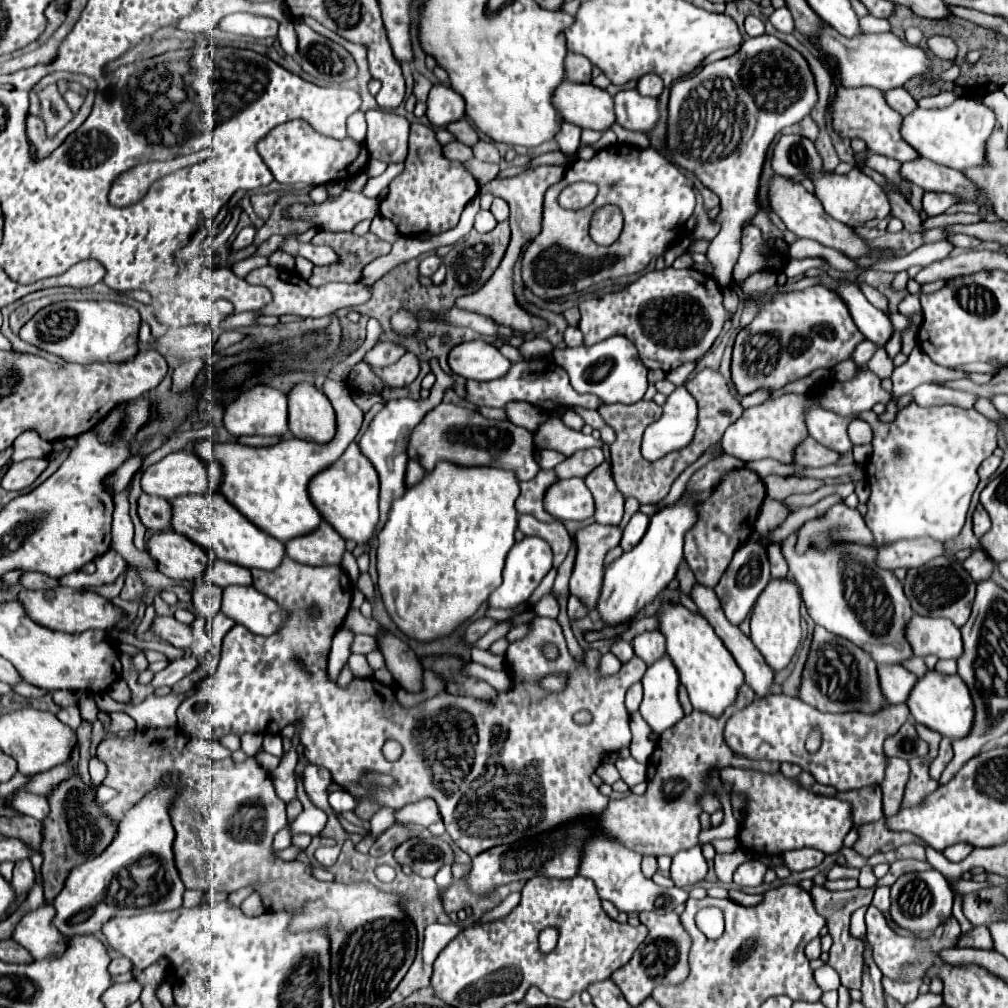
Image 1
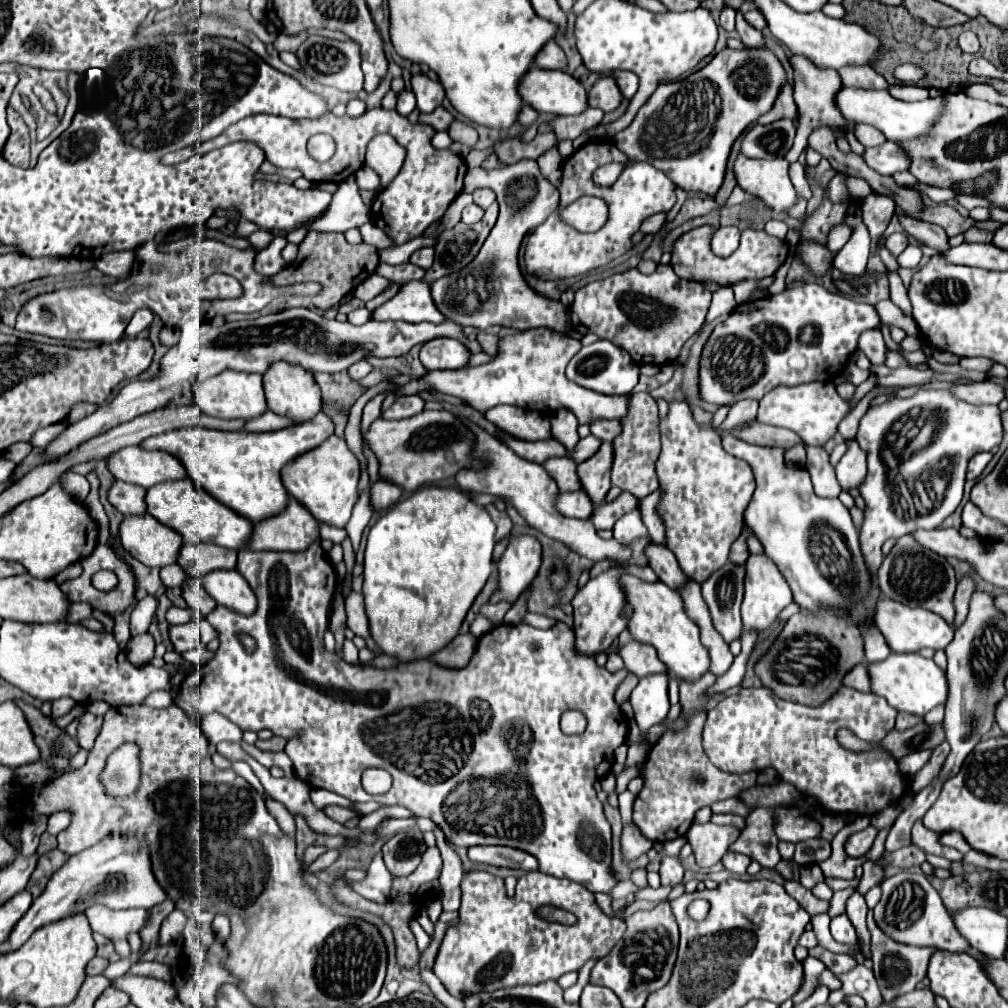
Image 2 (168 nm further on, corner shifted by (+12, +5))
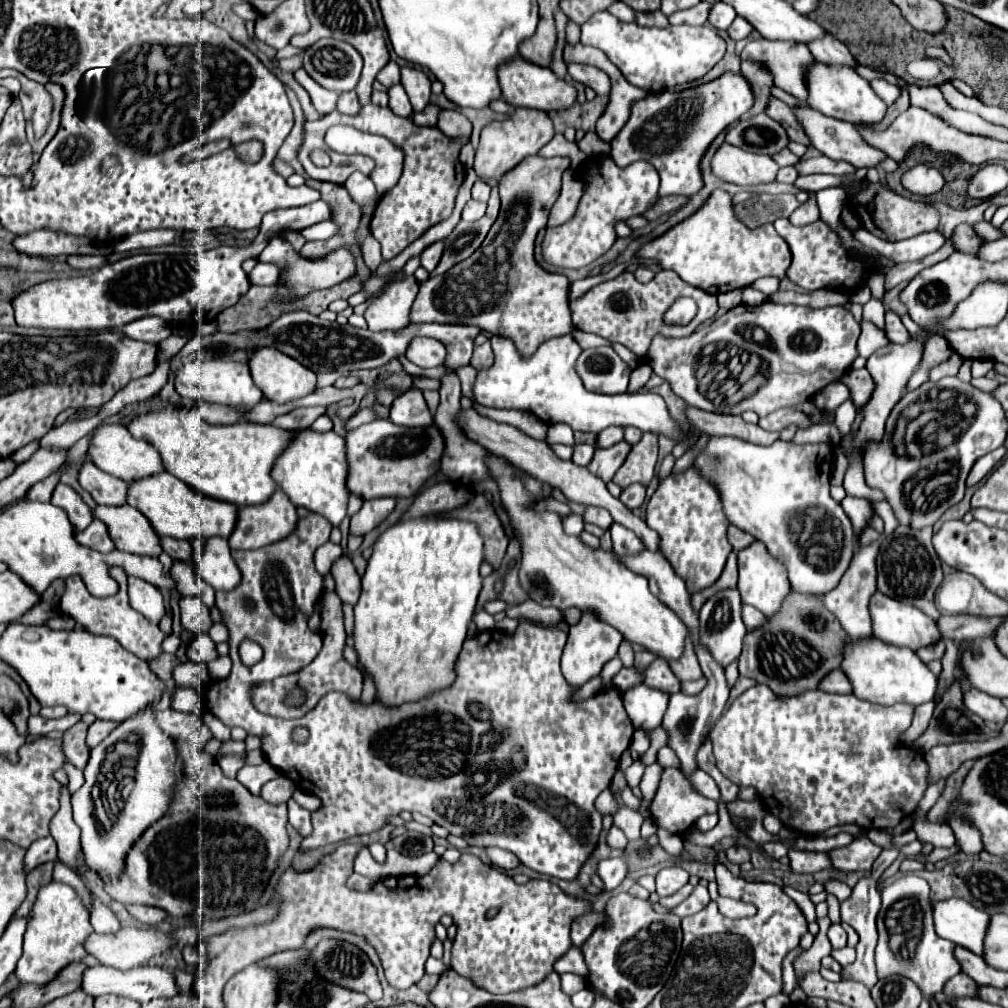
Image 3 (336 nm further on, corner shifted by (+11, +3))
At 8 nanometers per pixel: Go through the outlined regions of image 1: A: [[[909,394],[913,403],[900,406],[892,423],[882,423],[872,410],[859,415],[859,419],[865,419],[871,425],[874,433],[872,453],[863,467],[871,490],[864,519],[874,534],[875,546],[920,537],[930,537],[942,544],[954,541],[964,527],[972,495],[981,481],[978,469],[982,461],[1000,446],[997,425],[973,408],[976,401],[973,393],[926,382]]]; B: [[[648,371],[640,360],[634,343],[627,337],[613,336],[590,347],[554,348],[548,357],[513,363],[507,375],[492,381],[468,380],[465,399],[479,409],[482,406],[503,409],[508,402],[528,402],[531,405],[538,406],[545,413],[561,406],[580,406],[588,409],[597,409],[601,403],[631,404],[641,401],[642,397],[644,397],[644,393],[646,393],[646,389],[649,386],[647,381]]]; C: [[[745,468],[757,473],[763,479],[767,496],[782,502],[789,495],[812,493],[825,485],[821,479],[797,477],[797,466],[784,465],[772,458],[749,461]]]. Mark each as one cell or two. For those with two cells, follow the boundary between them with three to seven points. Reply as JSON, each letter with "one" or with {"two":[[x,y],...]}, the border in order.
{"A":{"two":[[913,402],[921,406],[954,404],[963,408],[972,408]]},"B":{"two":[[551,356],[568,375],[569,383],[573,388],[580,393],[594,394],[602,402]]},"C":{"two":[[795,476],[772,473],[763,479]]}}

